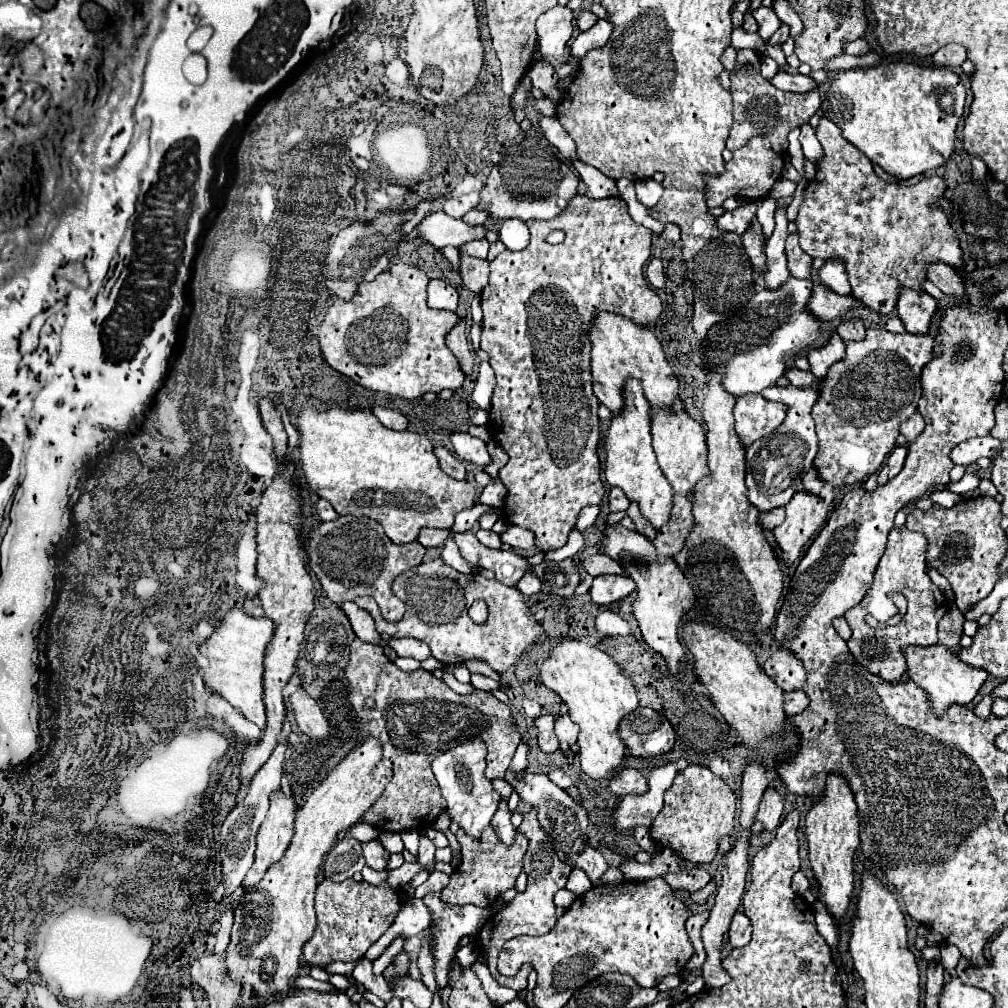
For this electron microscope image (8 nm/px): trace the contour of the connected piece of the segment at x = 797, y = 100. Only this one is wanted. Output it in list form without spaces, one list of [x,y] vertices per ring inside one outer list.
[[[739,49],[737,51],[737,63],[731,71],[731,95],[733,95],[733,127],[727,139],[729,151],[739,149],[745,145],[747,139],[755,135],[765,135],[771,141],[771,147],[775,153],[783,155],[789,147],[787,135],[791,129],[801,127],[809,121],[811,115],[817,113],[821,99],[819,89],[815,87],[809,93],[785,93],[775,89],[771,83],[760,74],[762,57],[752,49]]]

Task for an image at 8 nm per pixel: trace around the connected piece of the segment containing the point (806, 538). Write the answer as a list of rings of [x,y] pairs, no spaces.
[[[797,491],[785,505],[785,521],[773,529],[773,535],[787,567],[799,559],[805,545],[821,531],[827,511],[821,497],[805,491]]]

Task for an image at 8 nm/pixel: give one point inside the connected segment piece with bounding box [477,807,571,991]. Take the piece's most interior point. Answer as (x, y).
(532, 912)

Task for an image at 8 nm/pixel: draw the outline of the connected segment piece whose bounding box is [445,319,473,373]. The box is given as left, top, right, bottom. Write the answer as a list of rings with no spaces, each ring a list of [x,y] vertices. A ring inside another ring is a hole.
[[[459,319],[457,327],[453,327],[453,331],[449,331],[449,335],[445,337],[445,345],[459,359],[463,373],[471,373],[471,369],[473,369],[473,353],[471,353],[471,347],[467,343],[467,335],[465,335],[465,319]]]

